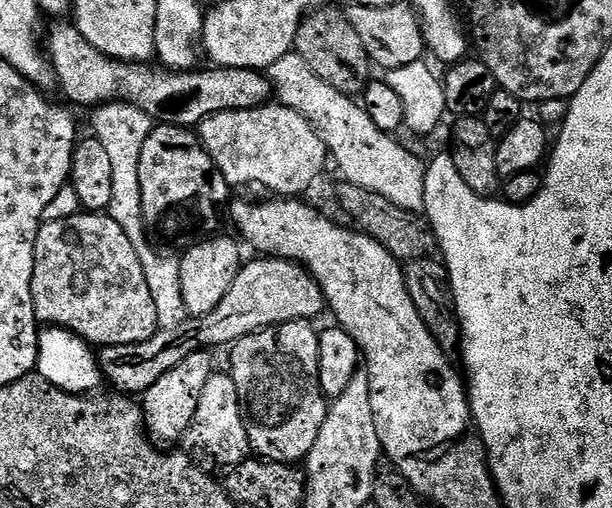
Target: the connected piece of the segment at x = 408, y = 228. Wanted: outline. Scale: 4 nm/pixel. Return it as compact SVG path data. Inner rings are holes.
M344 181L341 184L336 191L337 197L340 198L341 209L350 218L356 219L355 226L359 230L382 244L396 259L411 261L427 259L437 254L436 234L430 230L427 222L417 212L402 209L394 205L394 201L386 201L386 197L378 197L378 193L370 193L353 183Z

